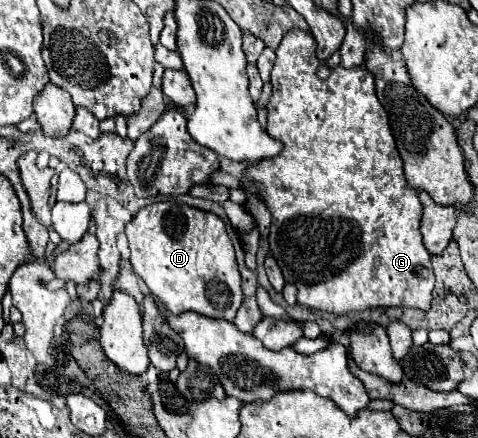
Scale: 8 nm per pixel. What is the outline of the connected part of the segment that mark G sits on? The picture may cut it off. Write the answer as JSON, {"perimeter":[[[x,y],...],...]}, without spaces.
{"perimeter":[[[291,29],[283,35],[281,45],[277,47],[277,61],[271,71],[271,85],[273,85],[273,95],[267,107],[267,133],[275,137],[279,143],[283,143],[283,149],[279,155],[253,163],[243,171],[243,181],[249,181],[255,189],[257,195],[265,201],[267,209],[273,215],[271,231],[269,231],[269,247],[271,255],[277,259],[277,265],[283,271],[283,277],[287,283],[297,287],[297,303],[315,311],[327,311],[333,315],[345,315],[353,311],[367,311],[367,309],[377,309],[377,307],[411,307],[411,309],[421,309],[427,311],[433,299],[433,287],[435,287],[435,275],[431,269],[431,253],[425,249],[421,241],[421,231],[419,231],[419,221],[421,221],[421,203],[417,197],[417,191],[411,189],[405,181],[403,173],[403,161],[399,157],[399,151],[395,147],[395,139],[389,129],[389,119],[375,95],[375,77],[371,79],[371,73],[363,67],[337,67],[329,69],[327,79],[319,77],[319,67],[321,61],[315,55],[317,41],[313,39],[311,33]]]}

